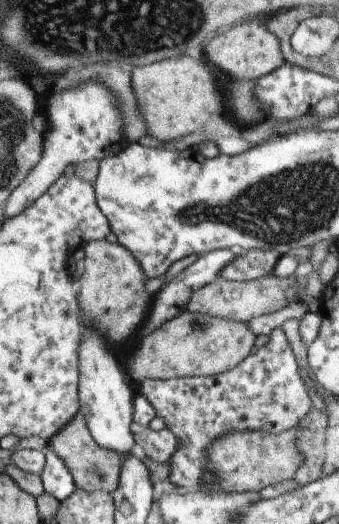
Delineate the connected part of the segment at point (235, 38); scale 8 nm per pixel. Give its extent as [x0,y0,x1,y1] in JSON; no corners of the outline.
[207,18,285,81]

